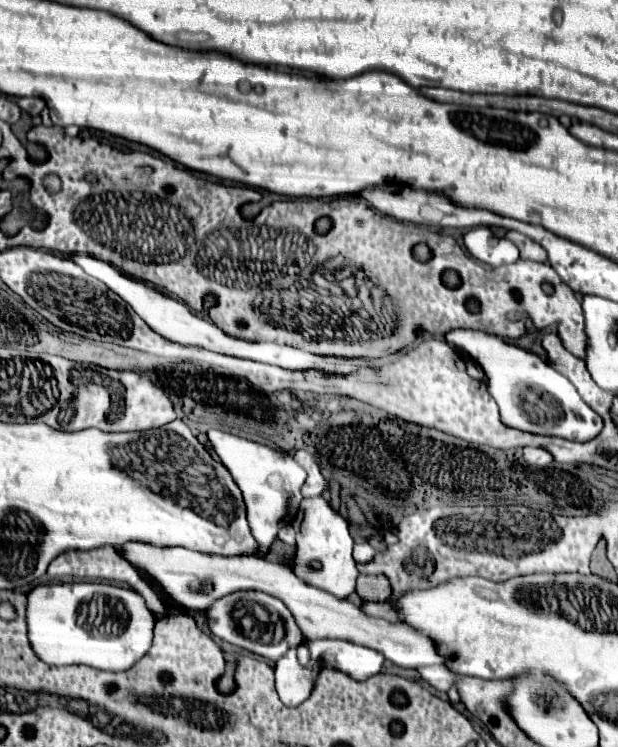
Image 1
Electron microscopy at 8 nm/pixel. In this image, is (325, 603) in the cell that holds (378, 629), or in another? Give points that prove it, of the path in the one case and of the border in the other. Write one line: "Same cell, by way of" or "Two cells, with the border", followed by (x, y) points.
Same cell, by way of (350, 617)

